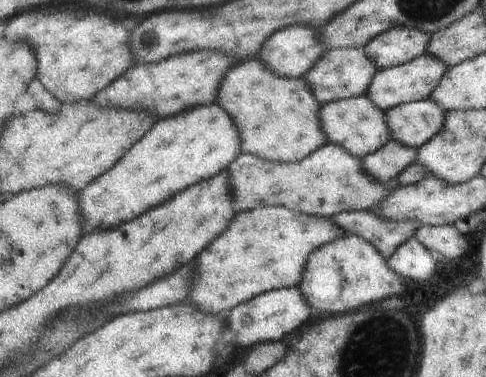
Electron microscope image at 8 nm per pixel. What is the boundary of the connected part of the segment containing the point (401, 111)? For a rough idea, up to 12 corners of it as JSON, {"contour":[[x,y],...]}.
{"contour":[[438,102],[386,111],[391,139],[422,148],[446,124]]}

